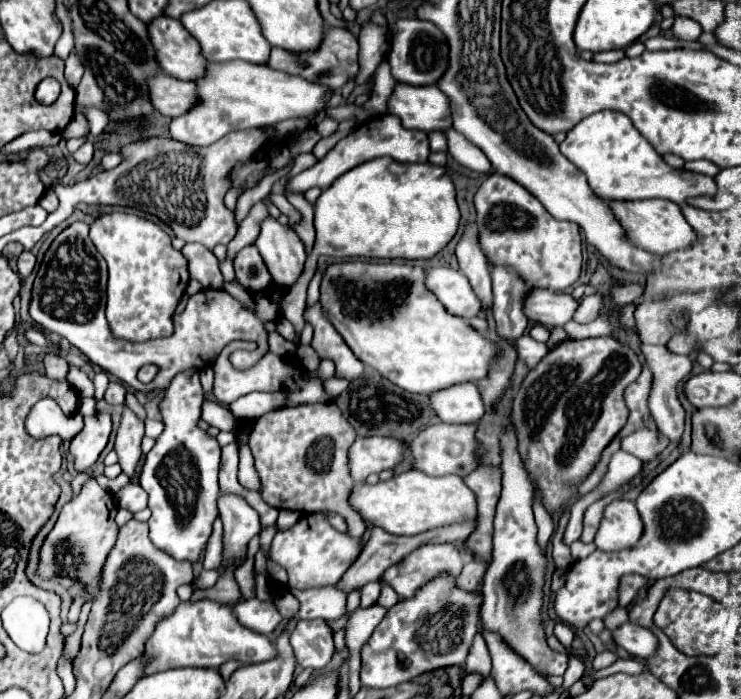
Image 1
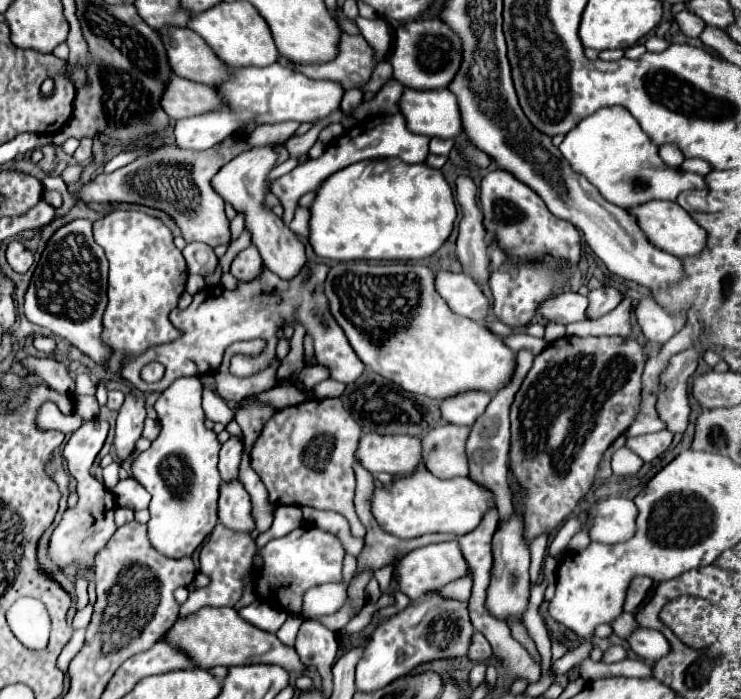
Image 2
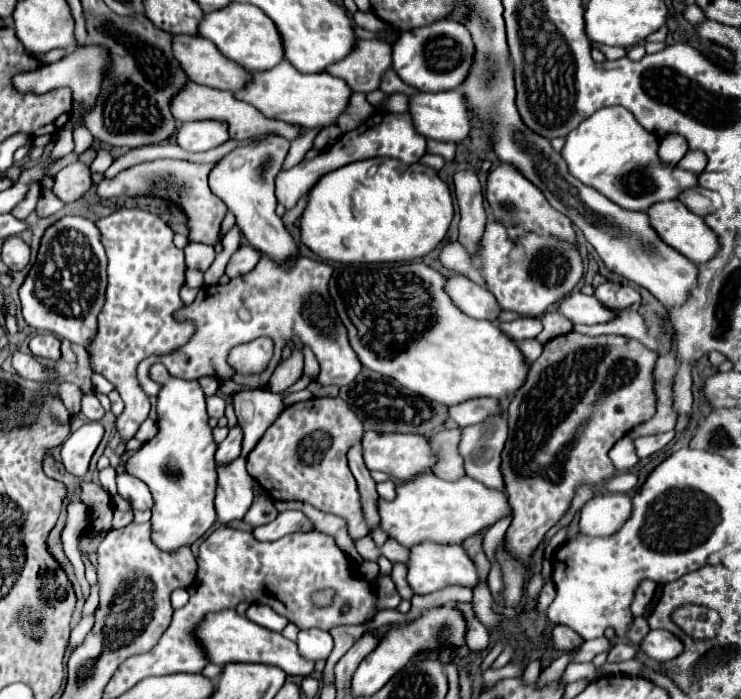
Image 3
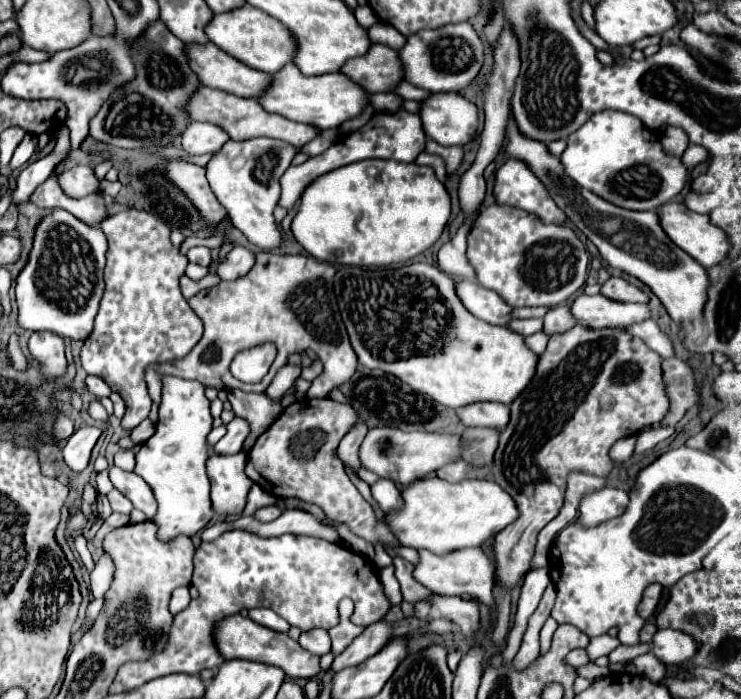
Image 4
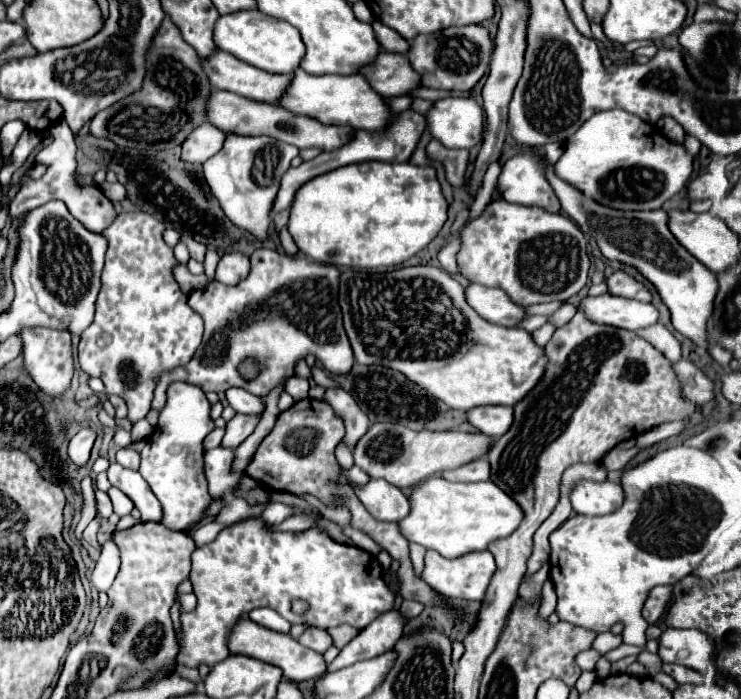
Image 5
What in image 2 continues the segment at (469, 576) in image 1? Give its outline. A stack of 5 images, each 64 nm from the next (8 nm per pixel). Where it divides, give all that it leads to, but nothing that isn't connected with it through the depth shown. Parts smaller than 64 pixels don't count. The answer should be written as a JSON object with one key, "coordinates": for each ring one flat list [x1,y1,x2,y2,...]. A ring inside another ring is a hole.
{"coordinates":[[469,570,467,577,463,577,448,583,446,586,442,587,439,591,444,598,468,601,473,586,473,575,472,570]]}

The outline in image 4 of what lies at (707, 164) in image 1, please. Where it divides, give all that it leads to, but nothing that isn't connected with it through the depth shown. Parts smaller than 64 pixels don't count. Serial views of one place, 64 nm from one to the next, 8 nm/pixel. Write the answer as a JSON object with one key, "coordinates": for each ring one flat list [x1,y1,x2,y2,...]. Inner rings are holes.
{"coordinates":[[690,144,688,150,682,154,682,162,684,162,684,166,690,168,690,170,696,168,698,164,702,164,706,158,708,158,708,152,706,152,704,148,696,146,696,144]]}

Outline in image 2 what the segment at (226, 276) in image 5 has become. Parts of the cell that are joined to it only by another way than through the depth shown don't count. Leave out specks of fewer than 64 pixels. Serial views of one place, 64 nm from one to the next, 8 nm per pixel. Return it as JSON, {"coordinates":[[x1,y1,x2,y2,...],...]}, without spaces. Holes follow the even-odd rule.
{"coordinates":[[248,246,234,258,230,272,240,272,242,282,252,282,262,274,262,270,264,270,264,264,260,260,260,254,256,252,254,246]]}

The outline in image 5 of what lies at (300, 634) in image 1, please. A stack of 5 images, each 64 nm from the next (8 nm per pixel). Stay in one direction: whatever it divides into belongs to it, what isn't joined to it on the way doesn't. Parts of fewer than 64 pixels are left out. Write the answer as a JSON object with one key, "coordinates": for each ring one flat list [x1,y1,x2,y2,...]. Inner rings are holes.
{"coordinates":[[308,628,304,630,304,634,298,638,298,642,314,652,320,652,324,654,330,646,332,646,332,638,326,630,320,630,320,628]]}

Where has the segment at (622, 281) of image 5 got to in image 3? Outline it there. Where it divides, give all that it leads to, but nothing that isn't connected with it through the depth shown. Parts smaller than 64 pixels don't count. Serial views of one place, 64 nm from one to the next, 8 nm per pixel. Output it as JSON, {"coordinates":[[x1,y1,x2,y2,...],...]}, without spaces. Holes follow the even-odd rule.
{"coordinates":[[604,282,604,284,600,284,594,290,594,298,604,308,610,308,610,310,620,310,624,306,640,302,640,294,634,288,622,286,622,284,616,284,616,282]]}

